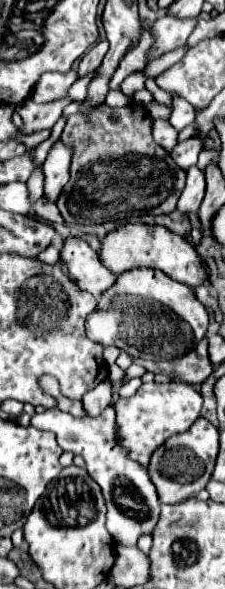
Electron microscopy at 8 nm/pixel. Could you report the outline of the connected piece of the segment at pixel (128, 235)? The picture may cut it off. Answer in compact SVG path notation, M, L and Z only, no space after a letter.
M136 223L136 225L118 227L116 231L104 237L100 257L102 257L102 263L116 275L136 269L136 267L152 267L152 269L164 271L168 277L180 283L186 283L190 287L198 287L208 279L208 269L204 265L202 255L198 255L198 251L184 237L160 225Z

